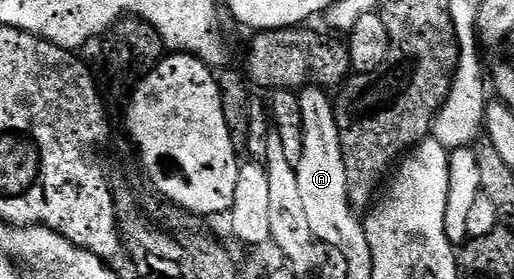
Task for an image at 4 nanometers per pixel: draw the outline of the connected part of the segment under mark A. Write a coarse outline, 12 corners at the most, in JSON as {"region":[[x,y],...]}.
{"region":[[305,86],[295,164],[317,242],[368,259],[329,92]]}

